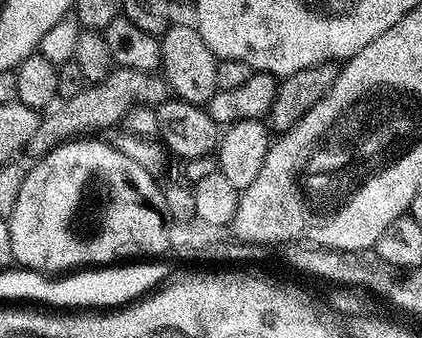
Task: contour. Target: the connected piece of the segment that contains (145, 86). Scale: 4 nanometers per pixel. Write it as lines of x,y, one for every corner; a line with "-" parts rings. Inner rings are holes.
112,68
111,73
107,76
107,80
102,85
88,85
86,89
81,91
81,95
77,95
74,99
62,102
56,113
48,112
46,116
40,120
37,131
33,131
33,139
29,139
26,152
32,153
32,158
38,159
44,157
50,149
56,149
62,145
64,141
72,140
78,135
89,135
93,129
100,131
111,126
118,126
122,122
123,116
130,109
136,107
158,107
160,103
168,100
169,90
166,81
158,72
146,73
145,71
133,71
132,69

